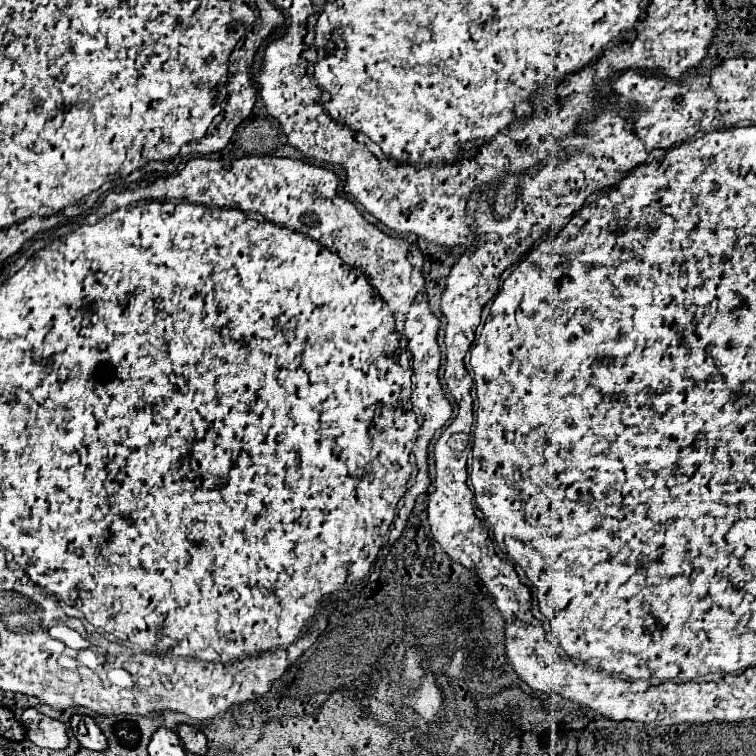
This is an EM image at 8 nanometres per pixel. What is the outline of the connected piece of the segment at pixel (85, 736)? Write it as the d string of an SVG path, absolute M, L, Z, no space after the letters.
M76 714L76 716L72 718L70 726L72 726L74 736L78 738L78 742L80 742L84 748L88 748L88 750L98 750L98 752L108 750L108 742L106 742L102 730L96 726L96 722L94 722L90 716L78 716L78 714Z

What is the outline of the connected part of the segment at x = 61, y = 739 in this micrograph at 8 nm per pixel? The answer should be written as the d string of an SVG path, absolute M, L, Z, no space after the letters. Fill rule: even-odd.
M36 708L24 710L22 726L26 728L28 740L32 740L36 746L46 746L50 750L68 748L70 740L68 740L68 734L66 734L66 726L58 720L44 716Z

